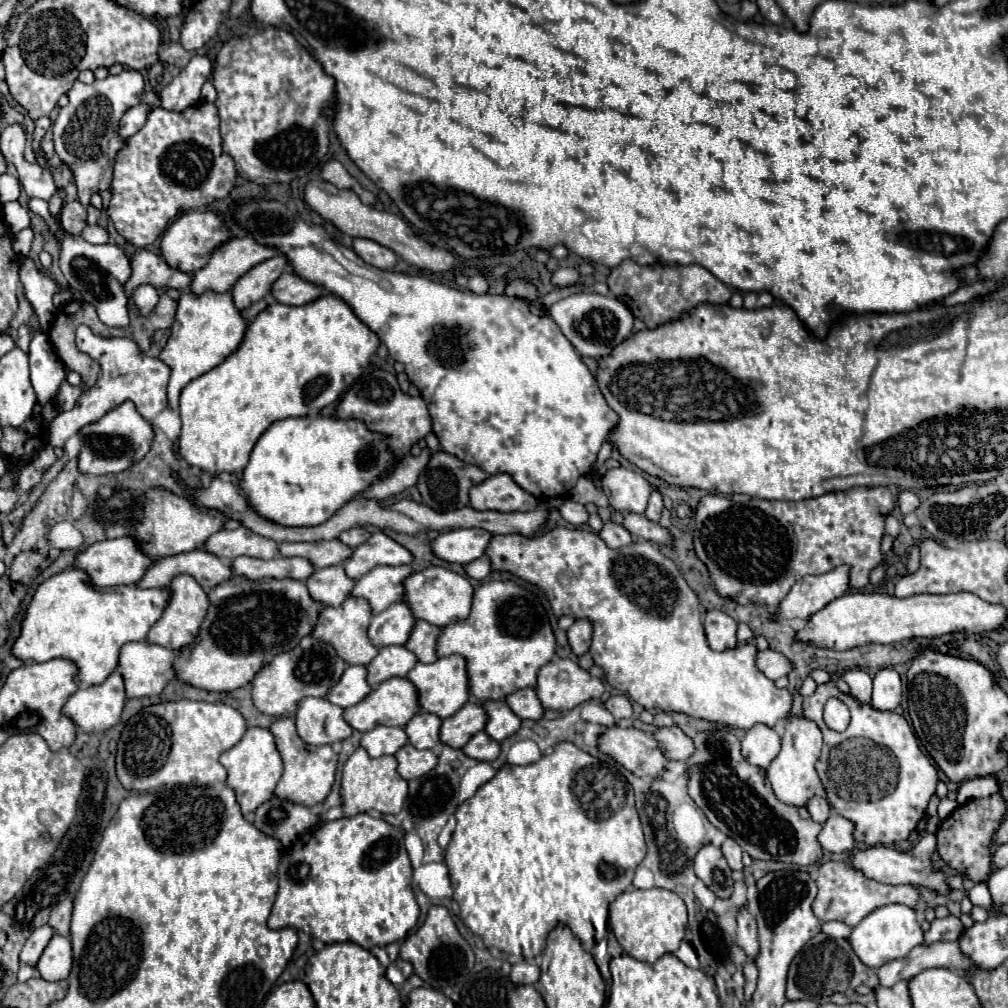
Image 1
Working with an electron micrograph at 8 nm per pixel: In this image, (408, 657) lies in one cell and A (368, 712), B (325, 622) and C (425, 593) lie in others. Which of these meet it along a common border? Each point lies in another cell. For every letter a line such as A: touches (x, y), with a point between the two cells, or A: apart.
A: touches (389, 678)
B: touches (375, 656)
C: apart

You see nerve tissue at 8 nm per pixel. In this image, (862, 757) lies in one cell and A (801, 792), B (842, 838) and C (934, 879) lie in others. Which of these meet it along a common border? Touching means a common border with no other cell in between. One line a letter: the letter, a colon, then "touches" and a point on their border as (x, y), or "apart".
A: touches (821, 747)
B: touches (851, 822)
C: touches (883, 846)

